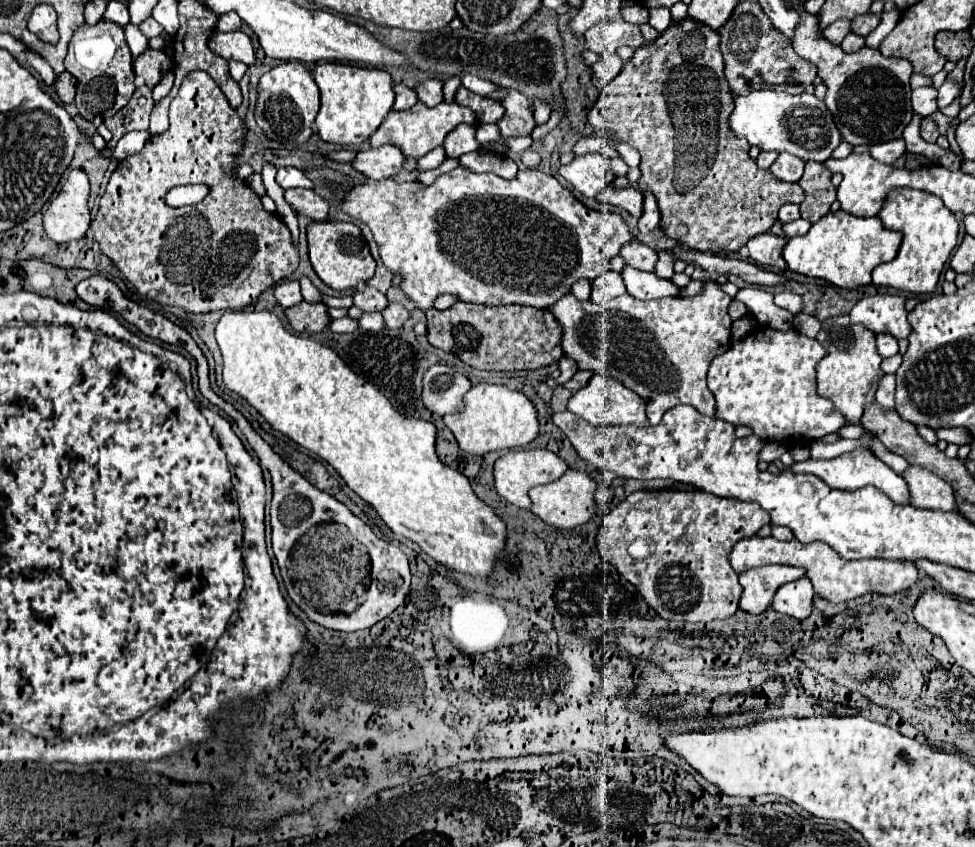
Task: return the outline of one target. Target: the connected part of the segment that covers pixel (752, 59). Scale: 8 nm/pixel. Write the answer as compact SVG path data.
M740 2L732 16L726 20L726 26L722 26L722 30L718 30L720 34L720 50L724 54L724 74L726 80L730 84L732 94L750 94L752 90L760 90L760 88L768 88L768 90L780 90L780 92L788 92L788 94L800 94L804 92L812 80L818 74L818 68L810 62L806 62L804 58L800 58L794 50L790 40L784 34L778 34L778 30L774 30L772 22L766 18L762 6L758 6L758 2Z

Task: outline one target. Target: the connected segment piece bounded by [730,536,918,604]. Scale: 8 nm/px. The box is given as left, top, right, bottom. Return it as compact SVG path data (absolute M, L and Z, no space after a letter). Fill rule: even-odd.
M752 536L752 538L740 540L730 552L730 564L738 574L748 568L766 566L766 564L804 566L808 572L806 576L812 580L816 594L834 602L834 604L858 598L866 592L878 592L878 594L904 592L918 582L918 570L912 568L910 562L882 562L882 558L852 560L850 562L850 560L842 560L838 554L834 554L834 550L830 550L830 546L826 546L826 542L802 544L796 538L790 542L778 542L772 536L770 538Z

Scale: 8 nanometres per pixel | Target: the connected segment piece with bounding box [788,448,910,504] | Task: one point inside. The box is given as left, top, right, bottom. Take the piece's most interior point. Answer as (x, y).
(854, 470)

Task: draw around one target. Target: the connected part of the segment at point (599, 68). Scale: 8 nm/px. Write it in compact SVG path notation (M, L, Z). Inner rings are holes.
M602 54L600 62L594 66L594 72L596 72L598 80L602 80L602 82L608 84L612 78L618 76L618 72L622 70L622 66L624 66L624 62L622 62L622 58L618 54L606 54L606 56Z

